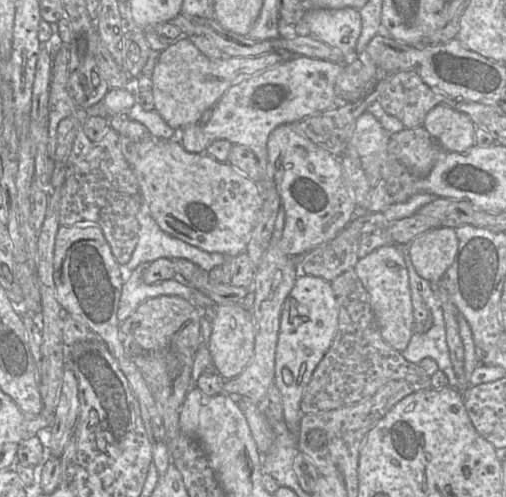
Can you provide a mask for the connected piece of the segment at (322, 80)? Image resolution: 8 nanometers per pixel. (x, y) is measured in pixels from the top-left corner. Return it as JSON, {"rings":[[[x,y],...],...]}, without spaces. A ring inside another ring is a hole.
{"rings":[[[294,56],[275,68],[265,70],[259,75],[243,80],[232,86],[212,107],[212,116],[206,124],[194,124],[182,129],[181,145],[190,153],[205,153],[208,146],[217,140],[227,140],[233,145],[241,145],[251,149],[257,156],[262,169],[262,180],[256,182],[264,199],[266,190],[275,185],[274,170],[268,162],[267,141],[271,132],[284,124],[298,121],[332,108],[337,103],[335,84],[342,71],[343,63]]]}

